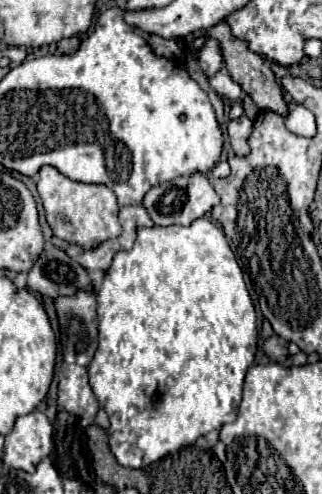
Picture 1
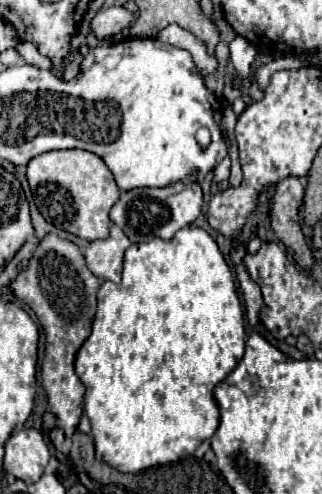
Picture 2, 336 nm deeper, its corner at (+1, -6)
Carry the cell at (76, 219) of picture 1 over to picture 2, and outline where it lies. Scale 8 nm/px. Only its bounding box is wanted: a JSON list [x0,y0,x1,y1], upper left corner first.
[26,149,120,241]

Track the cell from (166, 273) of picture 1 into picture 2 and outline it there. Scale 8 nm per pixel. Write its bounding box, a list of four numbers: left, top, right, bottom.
[74,227,244,473]

